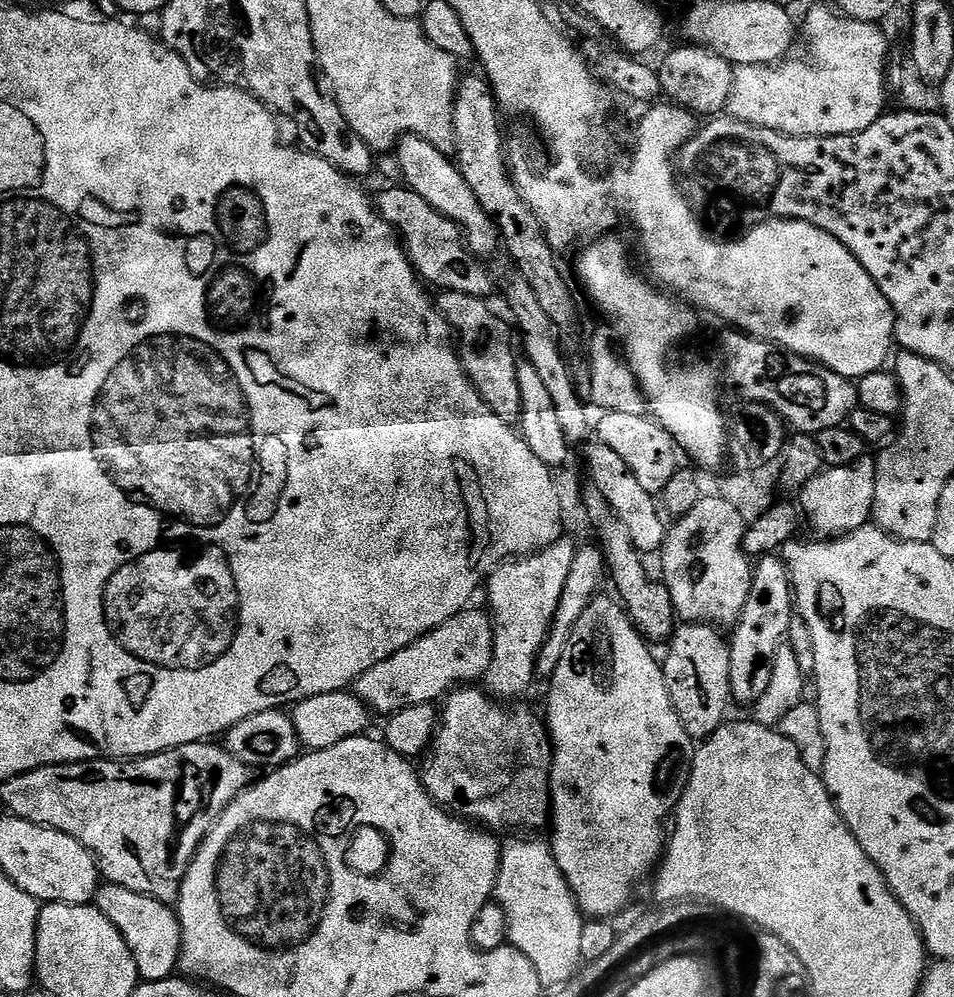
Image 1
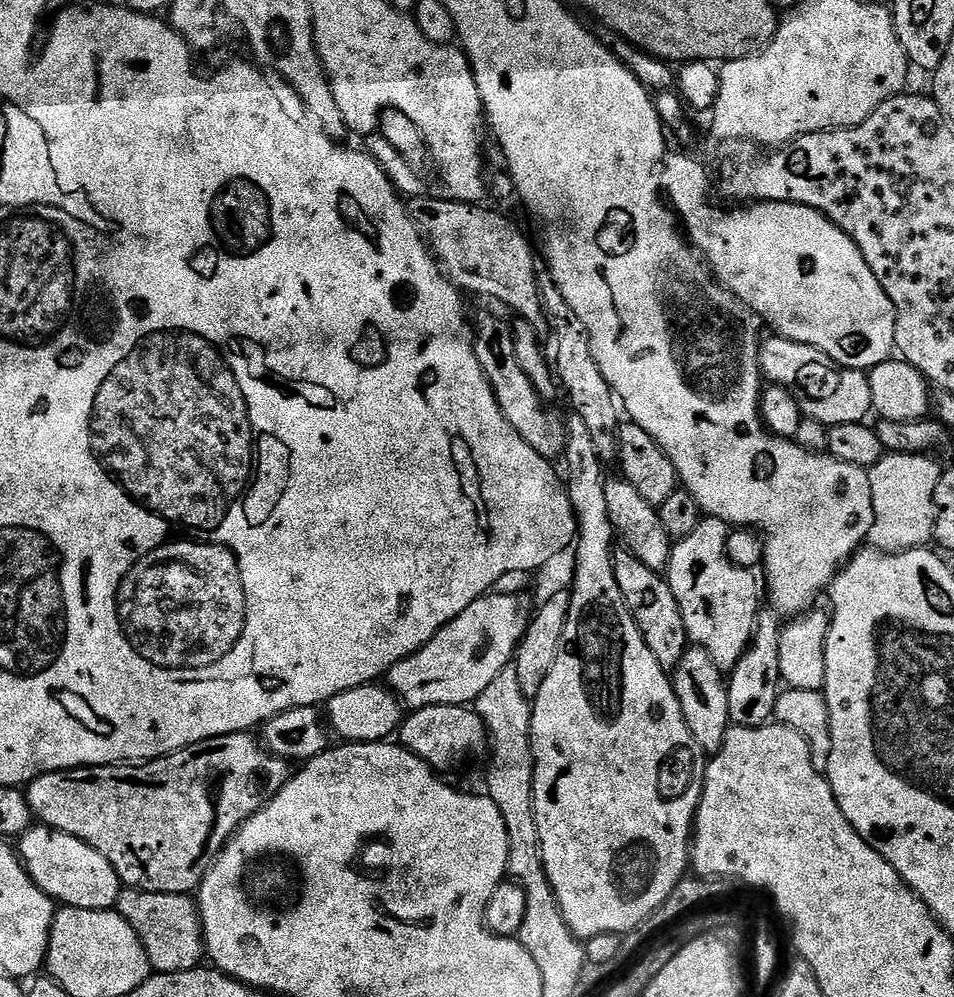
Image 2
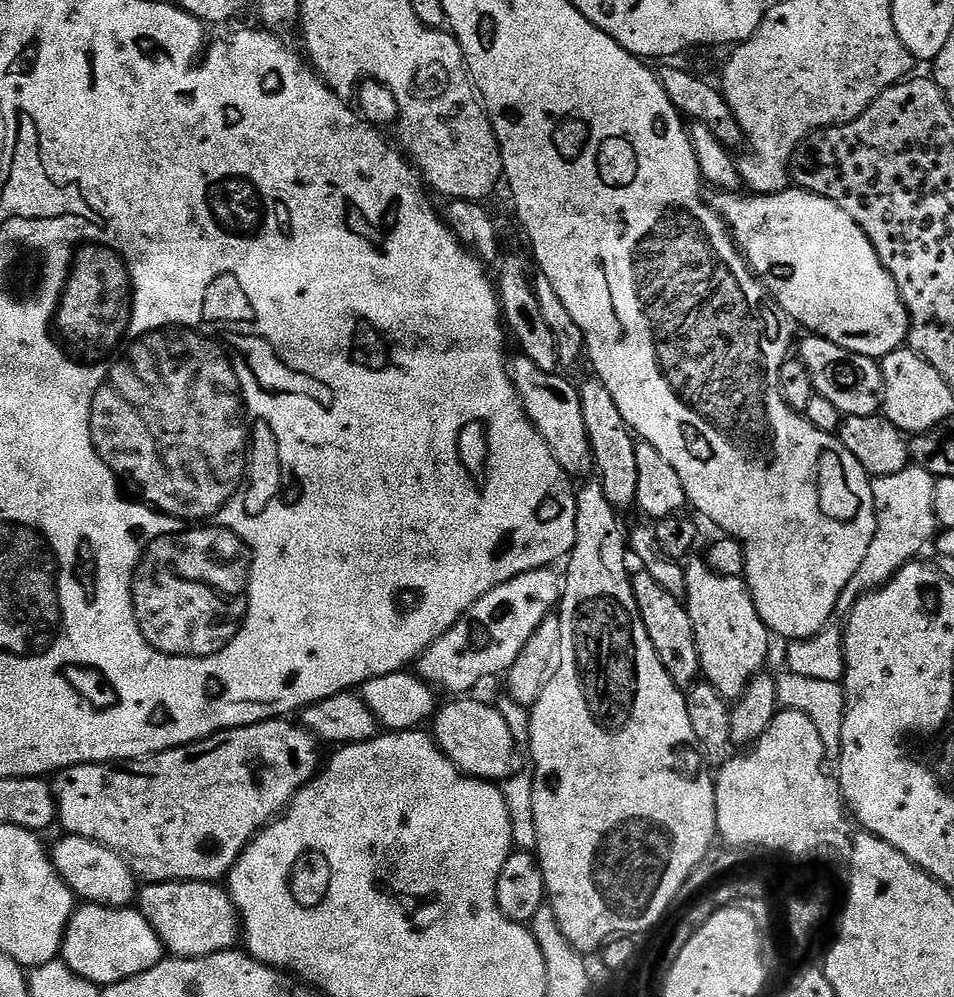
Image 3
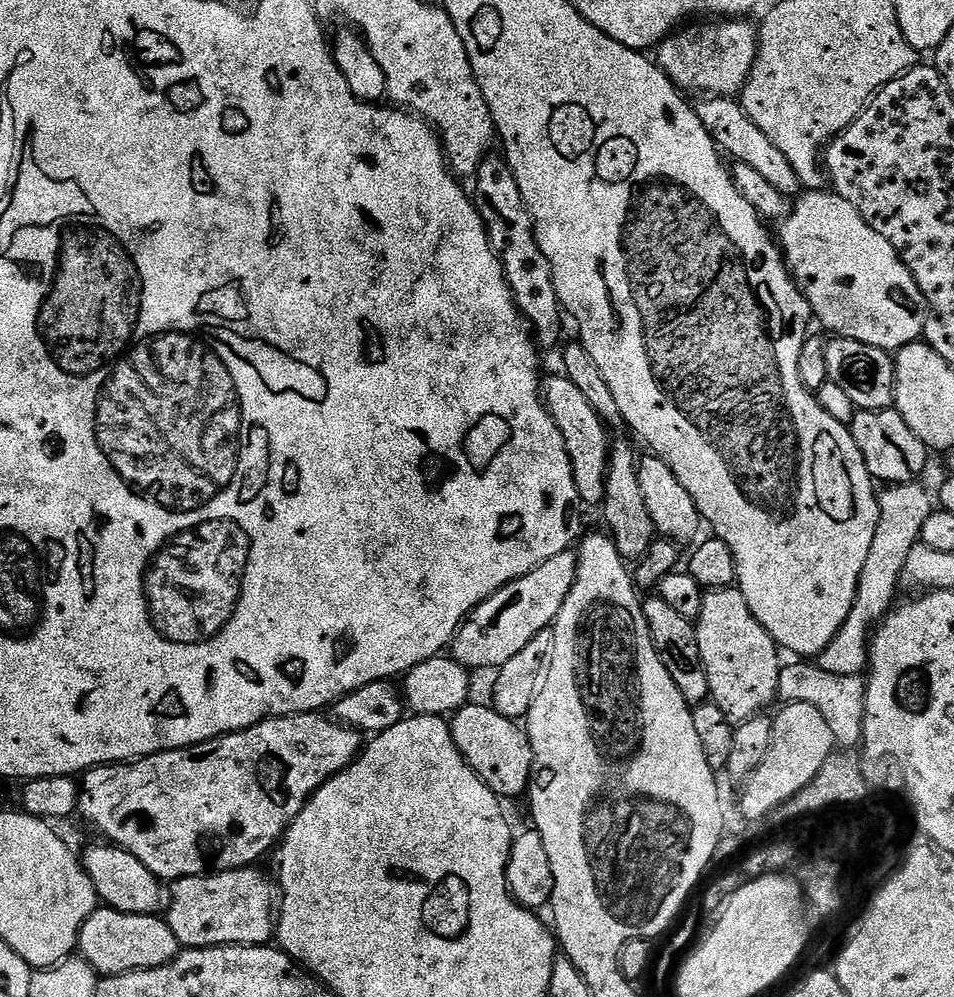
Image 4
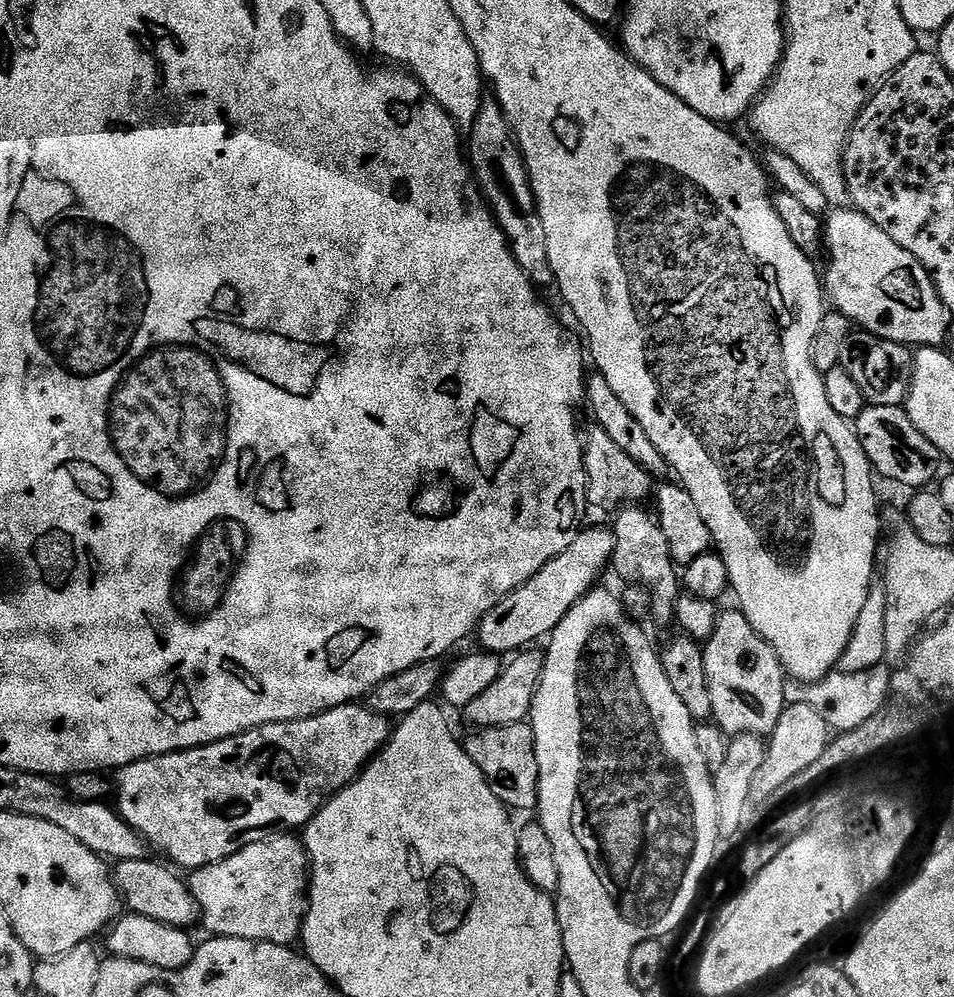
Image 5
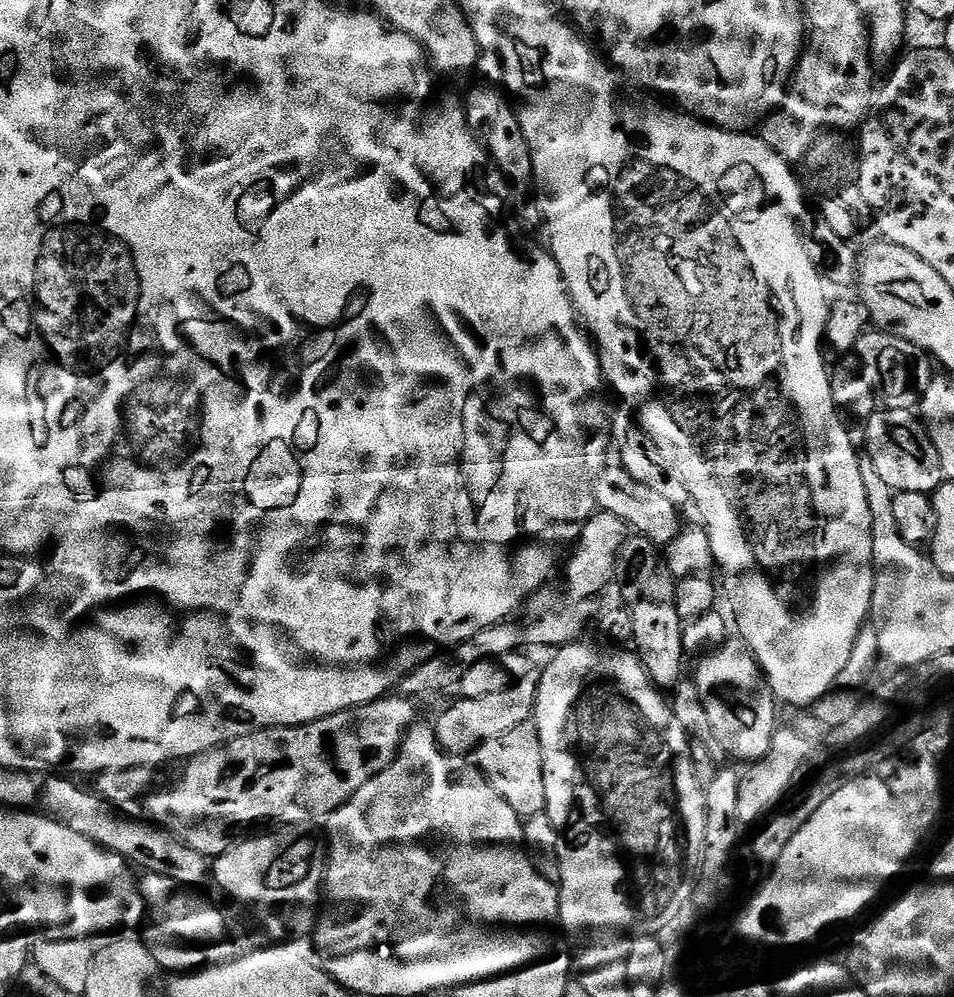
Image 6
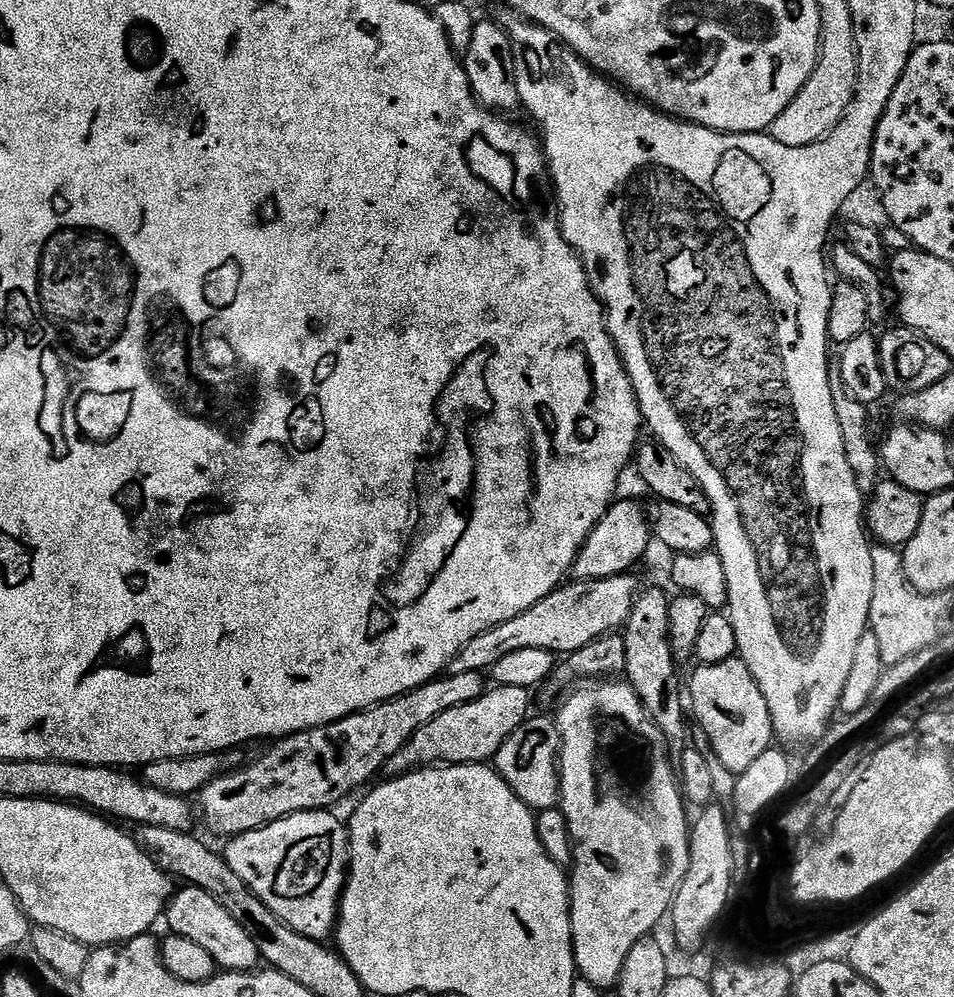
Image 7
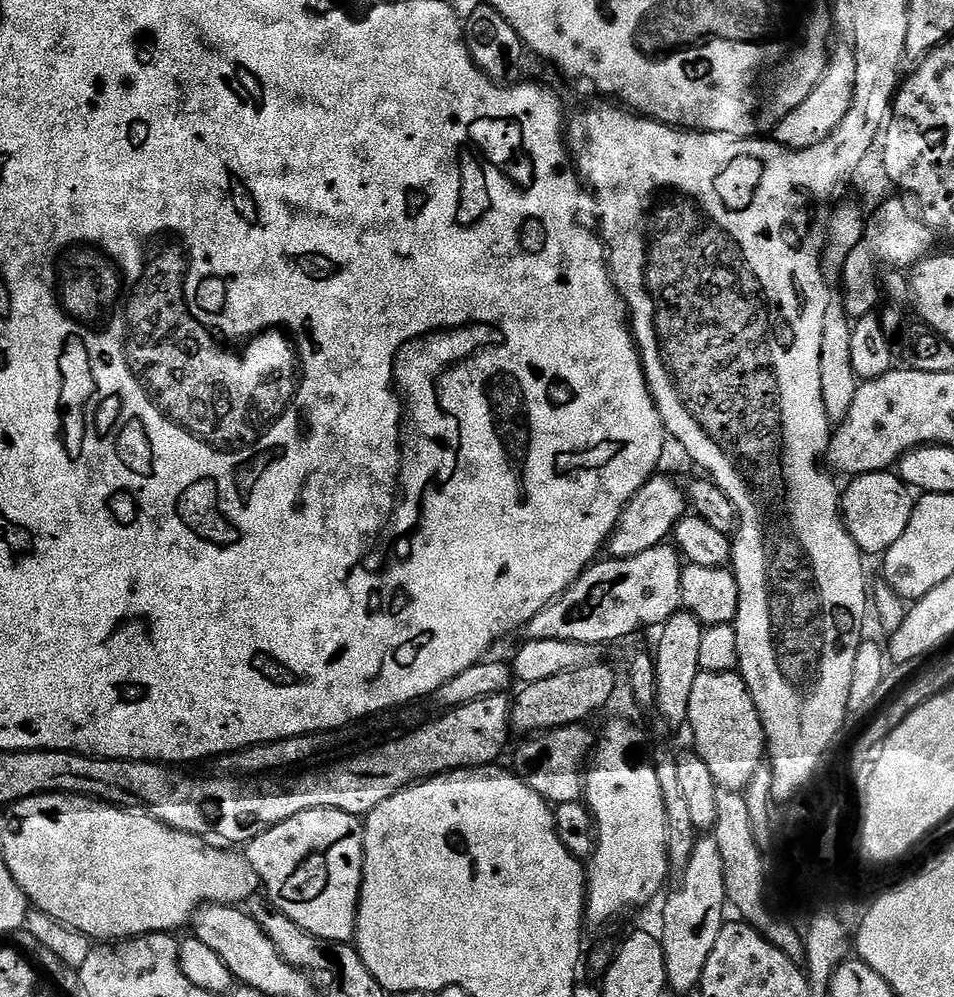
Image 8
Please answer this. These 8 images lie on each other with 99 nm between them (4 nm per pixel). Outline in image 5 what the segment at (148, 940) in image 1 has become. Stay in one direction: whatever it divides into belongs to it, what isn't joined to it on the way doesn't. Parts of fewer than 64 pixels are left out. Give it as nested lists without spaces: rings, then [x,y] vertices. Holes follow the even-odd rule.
[[[272,835],[261,838],[253,844],[248,843],[242,850],[238,850],[238,854],[234,854],[222,862],[214,862],[205,868],[195,869],[189,875],[192,877],[187,877],[188,891],[198,909],[198,920],[204,923],[208,934],[285,946],[297,943],[302,923],[302,909],[306,904],[306,885],[310,879],[308,854],[304,851],[303,843],[297,837],[296,840],[292,837],[295,835]]]

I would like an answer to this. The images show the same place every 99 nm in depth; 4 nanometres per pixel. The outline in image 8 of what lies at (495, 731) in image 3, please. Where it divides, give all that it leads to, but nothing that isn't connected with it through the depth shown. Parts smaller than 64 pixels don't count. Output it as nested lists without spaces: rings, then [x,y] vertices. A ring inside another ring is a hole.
[[[571,724],[565,728],[555,728],[549,732],[538,732],[527,737],[528,740],[516,752],[516,775],[530,786],[549,804],[565,804],[580,800],[584,794],[586,765],[594,752],[594,736],[588,726]]]

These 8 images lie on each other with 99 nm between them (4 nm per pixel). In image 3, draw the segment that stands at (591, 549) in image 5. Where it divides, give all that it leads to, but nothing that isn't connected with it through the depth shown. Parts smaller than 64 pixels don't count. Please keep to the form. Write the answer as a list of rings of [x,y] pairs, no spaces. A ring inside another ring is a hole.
[[[546,567],[526,574],[518,574],[518,578],[510,578],[510,582],[490,590],[490,594],[486,594],[478,602],[474,602],[474,606],[470,606],[467,614],[453,628],[446,630],[446,634],[439,636],[421,654],[418,661],[420,679],[426,681],[427,684],[439,686],[441,689],[444,687],[446,691],[452,692],[448,694],[468,694],[471,693],[468,691],[479,680],[484,680],[487,676],[503,677],[508,669],[514,666],[518,654],[522,654],[526,642],[530,642],[534,630],[538,630],[538,626],[542,626],[542,622],[547,616],[553,615],[554,609],[560,603],[562,576],[561,573],[552,571],[556,570]]]

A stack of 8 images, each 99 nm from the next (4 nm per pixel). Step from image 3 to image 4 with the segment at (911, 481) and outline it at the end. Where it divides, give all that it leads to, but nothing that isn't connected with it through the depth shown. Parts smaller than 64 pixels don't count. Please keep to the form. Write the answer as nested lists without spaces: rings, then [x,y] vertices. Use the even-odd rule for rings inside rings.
[[[920,482],[894,484],[885,487],[879,493],[880,517],[878,518],[878,530],[874,530],[874,543],[870,545],[870,555],[866,557],[866,566],[862,566],[862,574],[856,587],[854,606],[850,610],[846,622],[830,642],[830,646],[826,646],[826,650],[820,652],[818,657],[818,667],[825,672],[859,676],[867,669],[868,645],[872,639],[873,631],[897,603],[896,588],[901,587],[900,575],[906,566],[906,558],[910,558],[910,550],[914,550],[921,543],[920,531],[922,526],[926,526],[926,518],[930,518],[930,514],[934,511],[933,497],[932,500],[928,497],[928,492],[922,485],[923,483]]]

